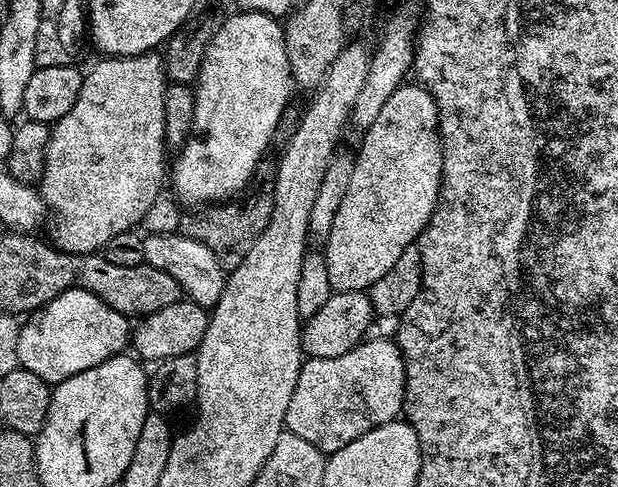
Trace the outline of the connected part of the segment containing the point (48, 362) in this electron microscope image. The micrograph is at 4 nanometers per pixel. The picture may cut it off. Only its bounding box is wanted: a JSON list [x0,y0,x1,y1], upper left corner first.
[18,289,129,387]

